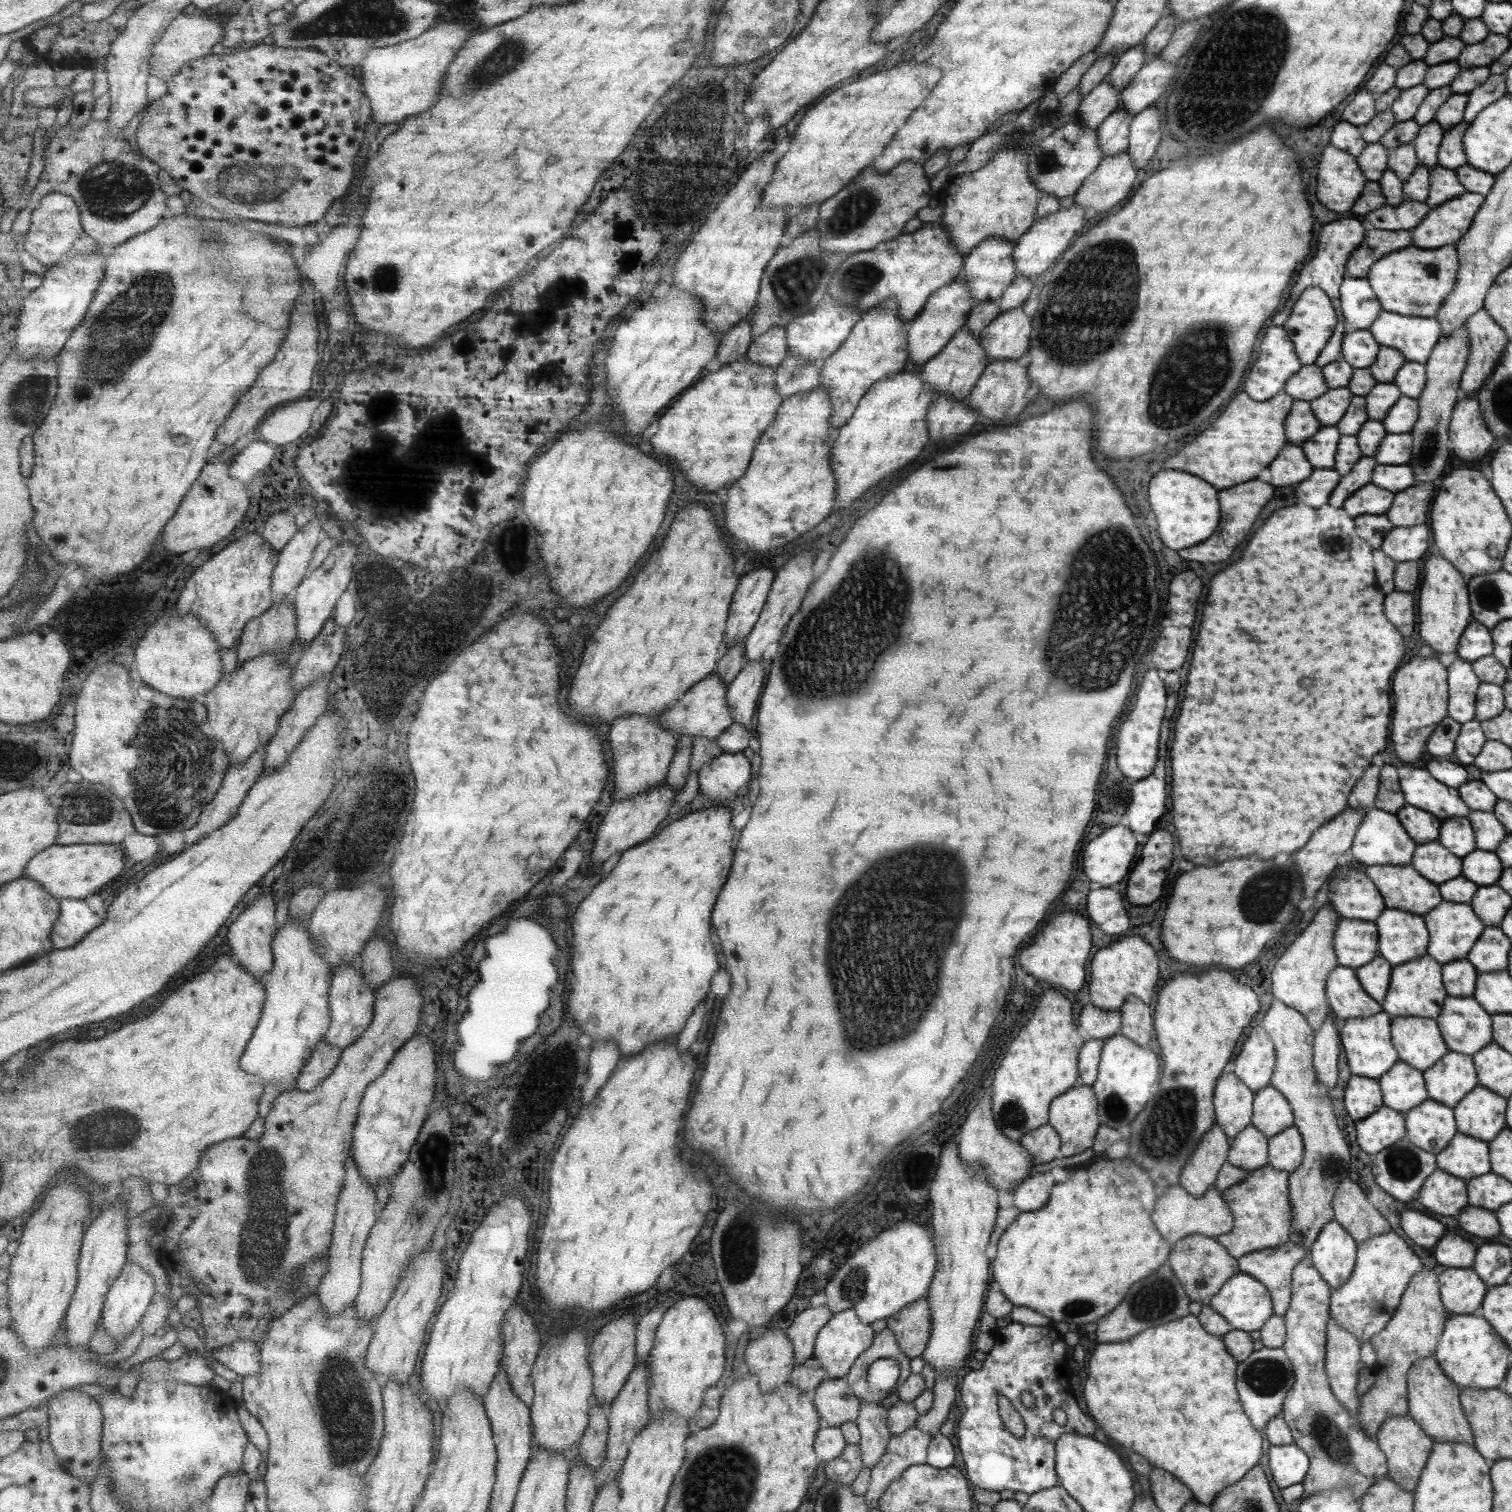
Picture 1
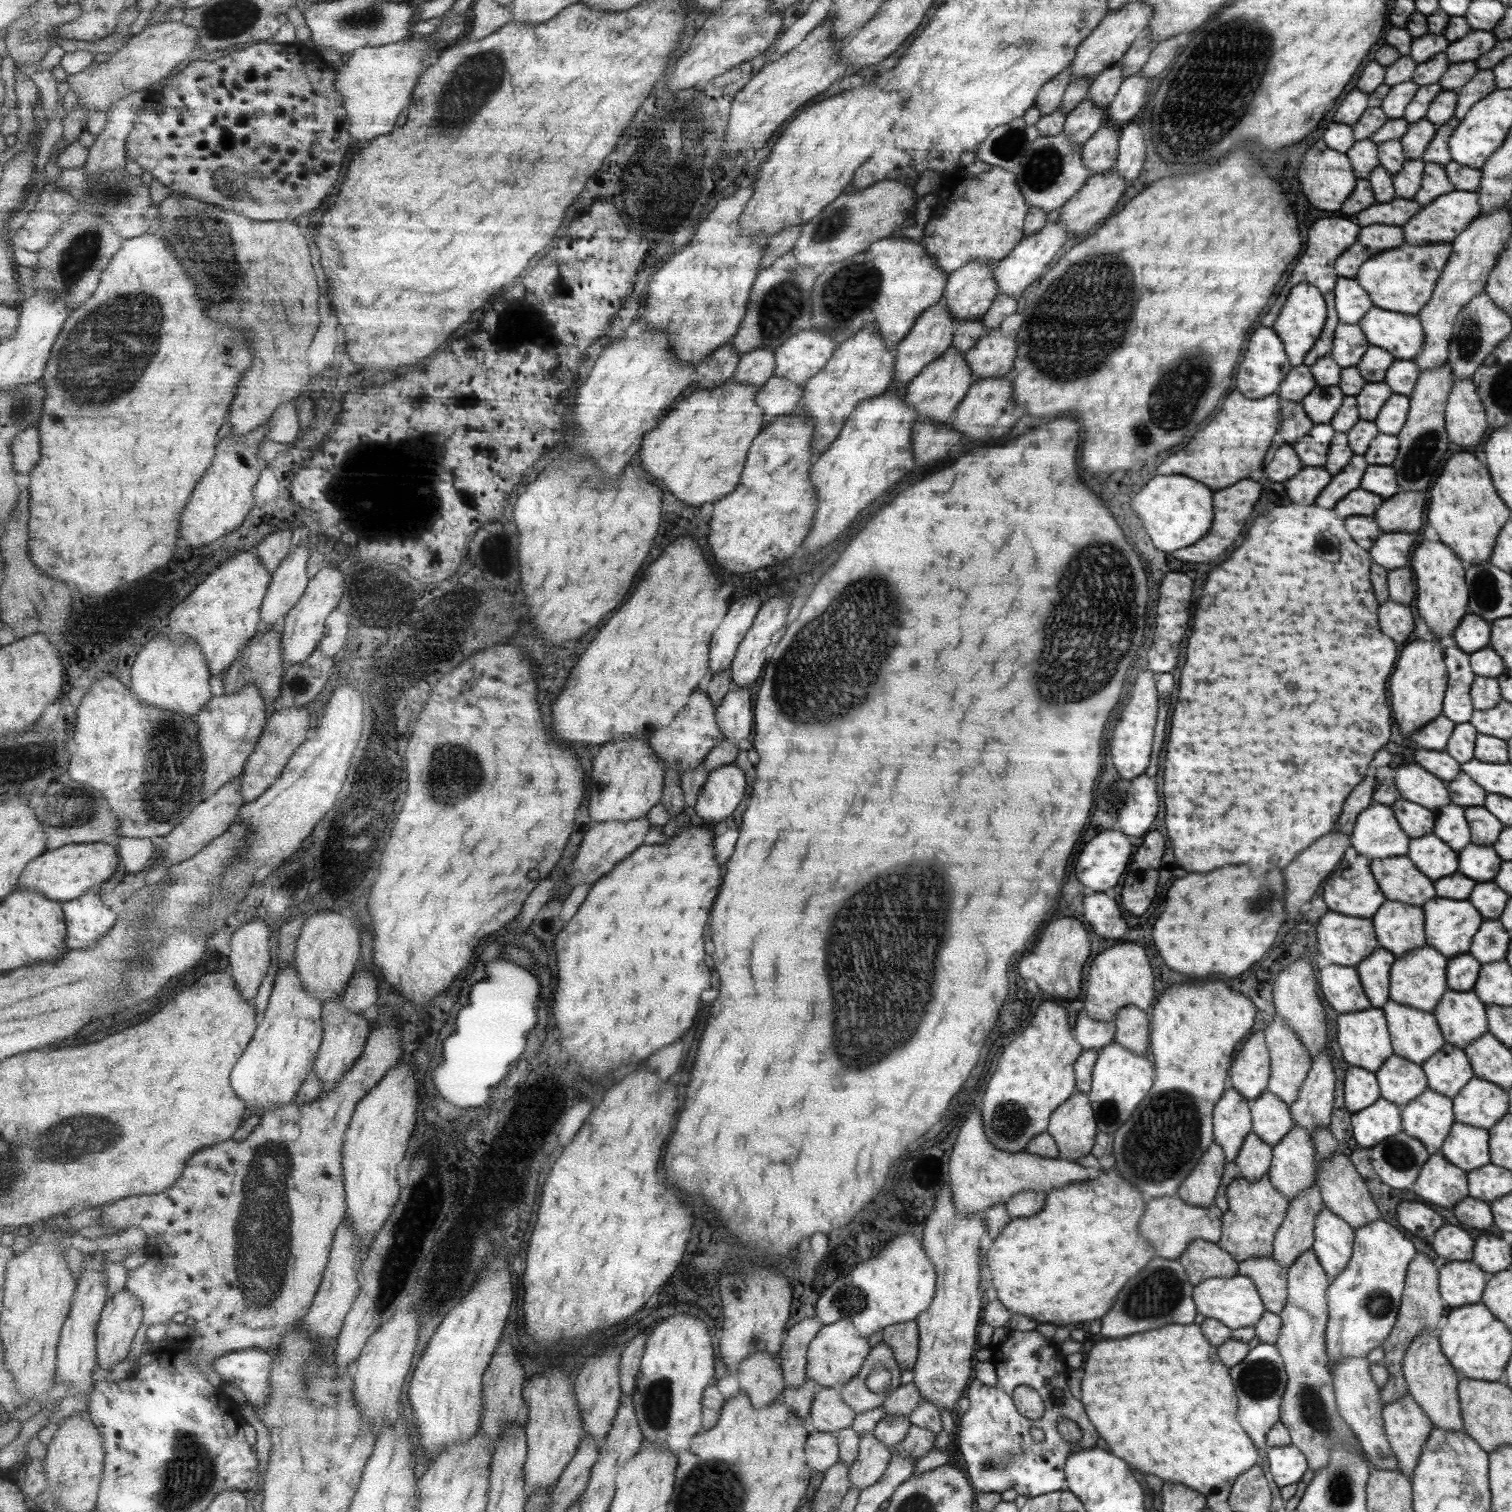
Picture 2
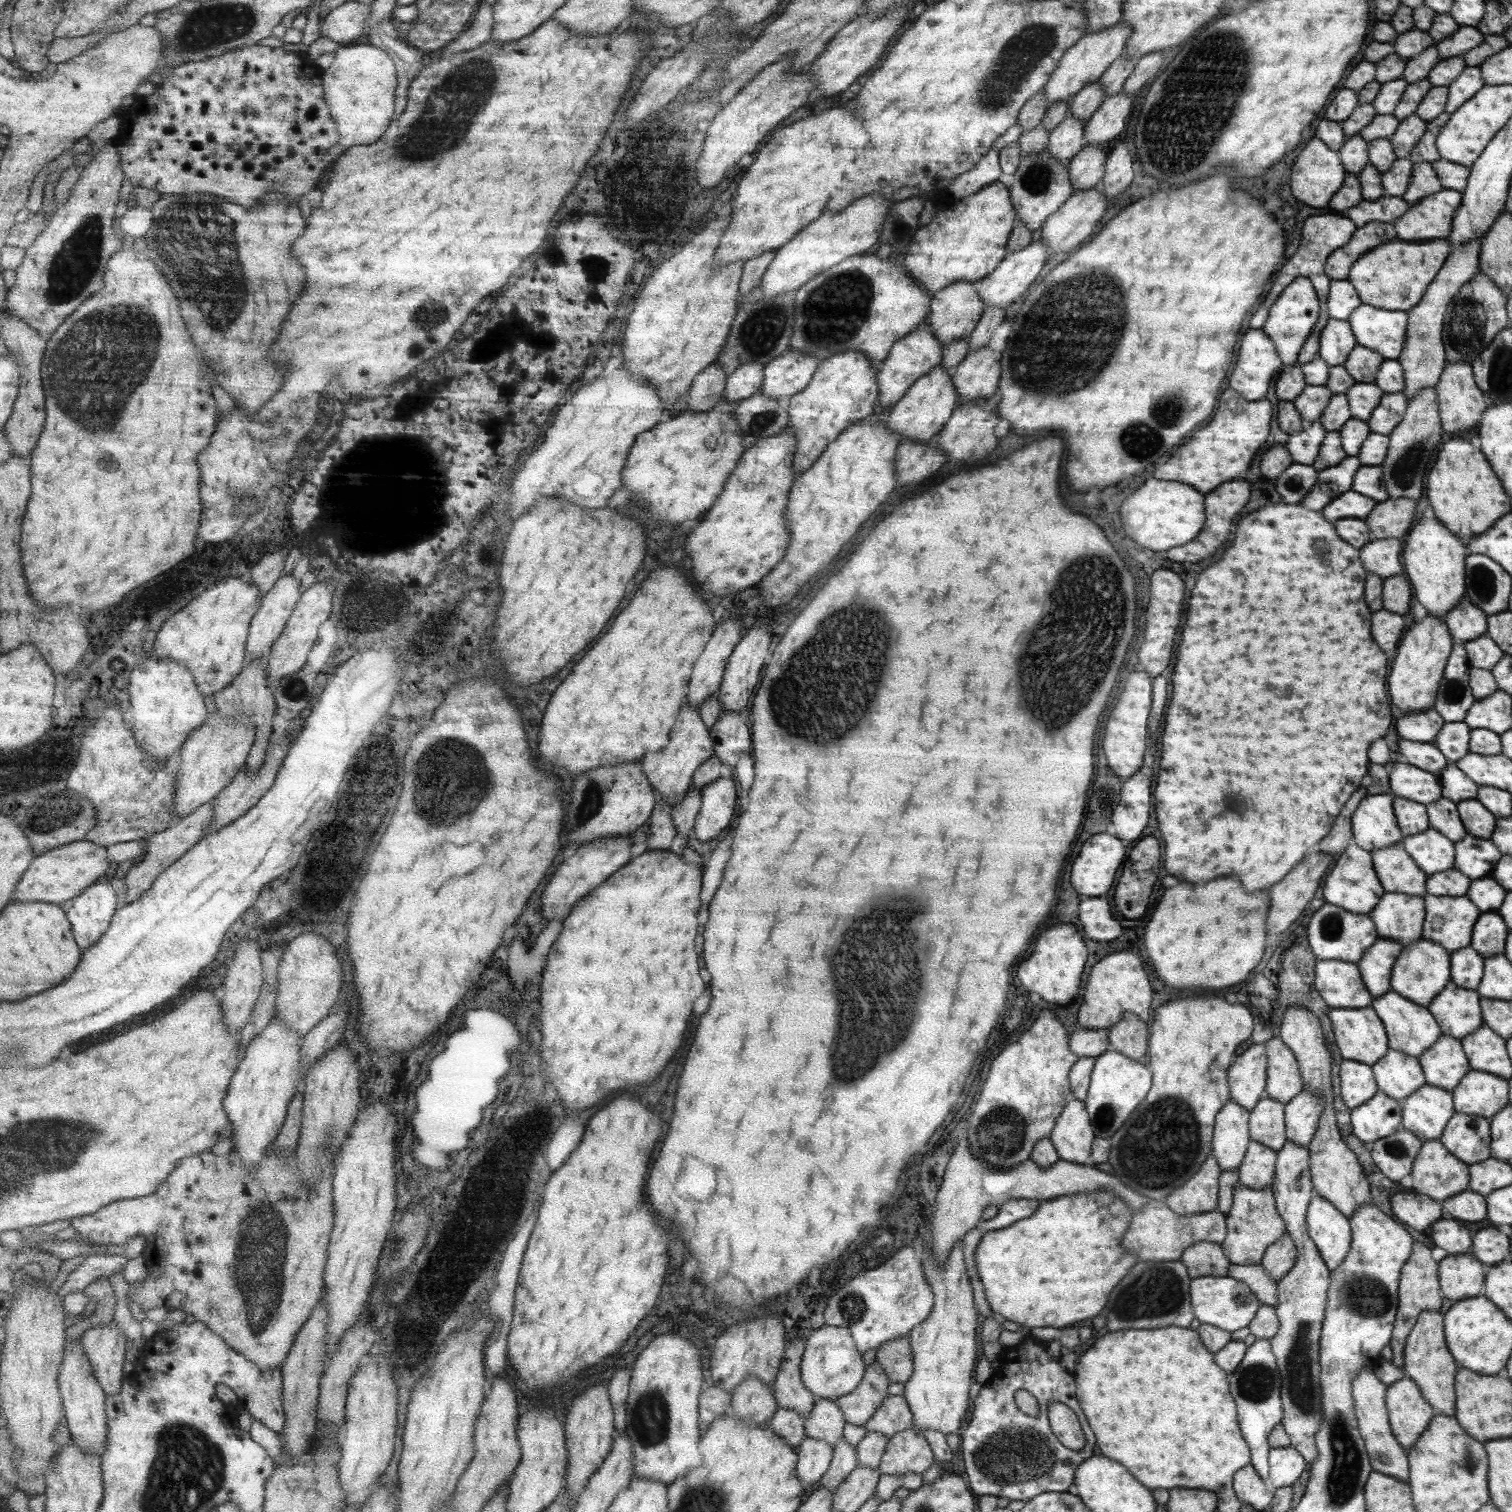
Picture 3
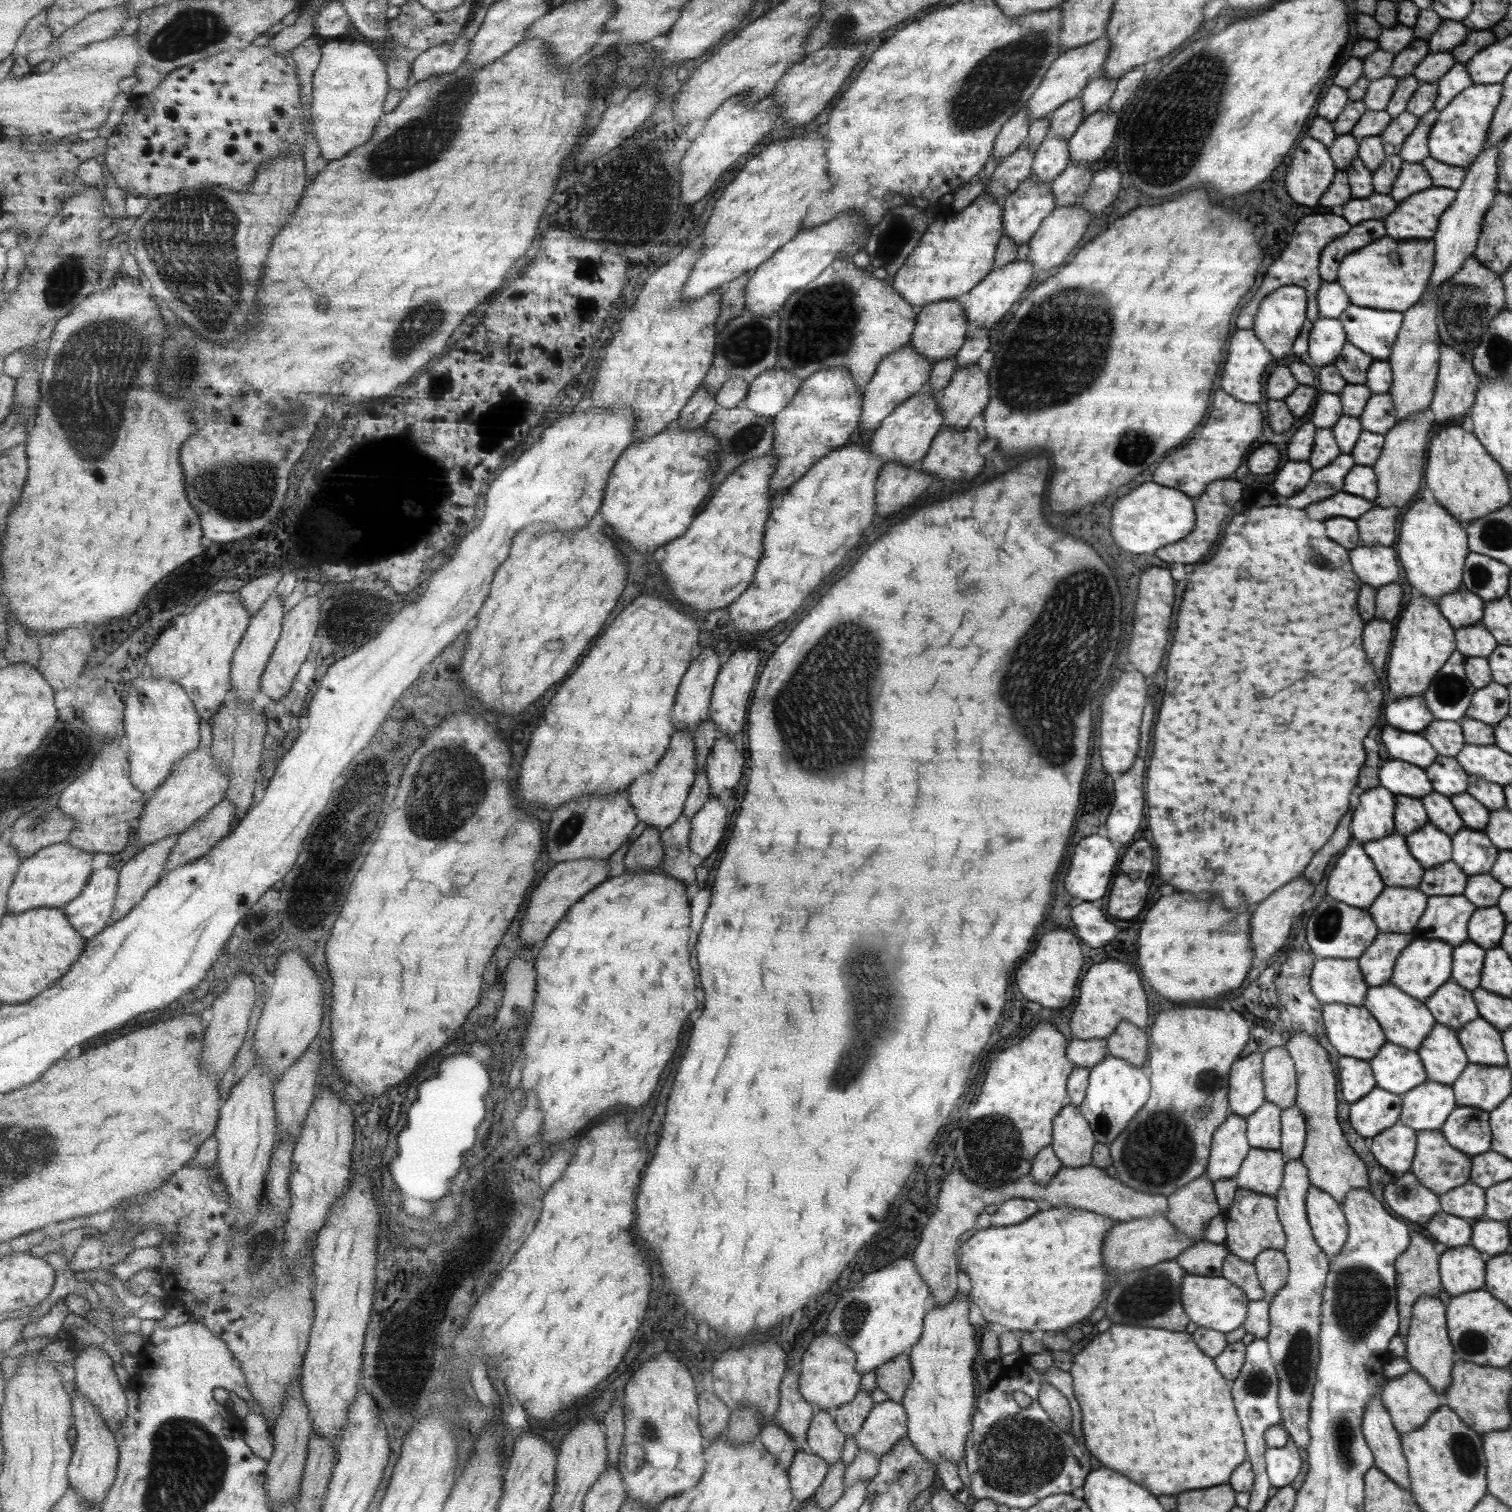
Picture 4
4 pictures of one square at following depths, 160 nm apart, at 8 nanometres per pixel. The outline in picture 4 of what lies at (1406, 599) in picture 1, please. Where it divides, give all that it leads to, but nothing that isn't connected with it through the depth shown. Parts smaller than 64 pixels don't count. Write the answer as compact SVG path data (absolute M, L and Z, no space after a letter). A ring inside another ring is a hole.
M1371 620L1365 624L1365 654L1369 654L1369 662L1377 666L1377 676L1385 678L1385 660L1389 652L1389 644L1393 638L1393 626L1384 620Z

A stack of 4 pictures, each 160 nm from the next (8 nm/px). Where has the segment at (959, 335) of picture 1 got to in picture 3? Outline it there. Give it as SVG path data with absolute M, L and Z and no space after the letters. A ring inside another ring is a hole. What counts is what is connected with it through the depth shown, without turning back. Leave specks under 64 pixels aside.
M943 366L935 367L923 377L916 378L911 388L888 410L886 425L890 431L898 434L901 440L909 439L919 444L931 443L945 422L956 410L959 398L956 387L952 385L951 372Z

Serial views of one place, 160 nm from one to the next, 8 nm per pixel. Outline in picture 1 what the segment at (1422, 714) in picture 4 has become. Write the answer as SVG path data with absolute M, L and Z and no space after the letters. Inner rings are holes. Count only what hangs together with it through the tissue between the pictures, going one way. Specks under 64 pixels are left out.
M1445 717L1428 738L1428 744L1425 745L1427 753L1434 758L1452 759L1461 725L1452 718Z

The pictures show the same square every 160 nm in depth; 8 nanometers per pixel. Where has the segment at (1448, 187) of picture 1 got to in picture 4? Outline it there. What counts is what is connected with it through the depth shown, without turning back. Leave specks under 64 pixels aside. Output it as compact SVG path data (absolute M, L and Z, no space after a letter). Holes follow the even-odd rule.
M1405 161L1401 162L1399 175L1393 183L1393 189L1388 194L1393 202L1397 204L1404 202L1405 198L1411 197L1411 194L1432 187L1431 176L1424 170L1419 163L1412 164Z

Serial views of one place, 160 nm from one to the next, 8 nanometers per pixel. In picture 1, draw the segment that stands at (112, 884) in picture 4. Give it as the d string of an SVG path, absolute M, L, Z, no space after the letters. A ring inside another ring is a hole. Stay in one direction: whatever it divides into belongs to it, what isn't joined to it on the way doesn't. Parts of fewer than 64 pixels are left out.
M64 898L60 903L60 918L52 932L52 945L57 950L75 946L103 924L104 920L91 911L85 900Z

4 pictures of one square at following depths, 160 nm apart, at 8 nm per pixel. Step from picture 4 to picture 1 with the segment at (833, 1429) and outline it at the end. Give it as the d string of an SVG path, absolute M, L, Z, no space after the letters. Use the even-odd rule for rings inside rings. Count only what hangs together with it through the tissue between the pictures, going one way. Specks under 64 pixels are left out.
M825 1377L812 1393L822 1429L856 1420L860 1408L859 1399L844 1378Z

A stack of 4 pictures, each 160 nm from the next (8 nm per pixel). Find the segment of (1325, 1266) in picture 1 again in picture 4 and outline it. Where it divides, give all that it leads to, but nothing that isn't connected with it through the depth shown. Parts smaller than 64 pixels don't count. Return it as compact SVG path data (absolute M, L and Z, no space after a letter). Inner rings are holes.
M1311 1186L1307 1194L1307 1217L1313 1239L1328 1259L1334 1257L1348 1239L1343 1208L1328 1192Z

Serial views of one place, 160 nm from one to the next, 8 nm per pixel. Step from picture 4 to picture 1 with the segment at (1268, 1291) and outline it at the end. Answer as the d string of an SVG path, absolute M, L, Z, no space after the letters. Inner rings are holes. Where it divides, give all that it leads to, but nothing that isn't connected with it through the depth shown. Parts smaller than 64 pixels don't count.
M1273 997L1259 1024L1275 1044L1276 1060L1270 1084L1284 1095L1292 1108L1292 1126L1300 1132L1304 1144L1304 1160L1300 1168L1288 1174L1288 1195L1292 1204L1289 1242L1308 1249L1319 1237L1320 1230L1335 1218L1332 1198L1340 1182L1348 1178L1349 1146L1335 1124L1328 1088L1316 1077L1312 1063L1315 1032L1307 1019L1300 1011Z

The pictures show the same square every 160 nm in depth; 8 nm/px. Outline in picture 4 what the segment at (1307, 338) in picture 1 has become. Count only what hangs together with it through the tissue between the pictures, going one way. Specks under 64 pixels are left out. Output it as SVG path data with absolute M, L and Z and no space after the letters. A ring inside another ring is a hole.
M1281 286L1265 297L1261 302L1261 308L1256 310L1256 317L1253 319L1251 330L1256 333L1273 358L1285 358L1291 352L1292 344L1304 328L1304 321L1307 320L1308 297L1303 287Z

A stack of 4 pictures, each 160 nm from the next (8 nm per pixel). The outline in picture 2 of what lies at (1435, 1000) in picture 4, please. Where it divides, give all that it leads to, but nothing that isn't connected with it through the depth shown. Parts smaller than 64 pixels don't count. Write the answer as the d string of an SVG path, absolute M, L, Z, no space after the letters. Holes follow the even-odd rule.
M1447 990L1432 1014L1439 1023L1444 1042L1460 1047L1461 1050L1488 1032L1487 1006L1477 998L1474 991Z

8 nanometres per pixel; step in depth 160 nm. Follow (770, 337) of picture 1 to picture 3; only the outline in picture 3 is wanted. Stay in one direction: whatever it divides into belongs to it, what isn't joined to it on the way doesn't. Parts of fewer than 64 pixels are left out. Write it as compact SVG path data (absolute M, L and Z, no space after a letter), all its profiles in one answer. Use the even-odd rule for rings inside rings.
M760 362L738 366L726 377L723 400L740 401L759 392L763 382L763 367Z

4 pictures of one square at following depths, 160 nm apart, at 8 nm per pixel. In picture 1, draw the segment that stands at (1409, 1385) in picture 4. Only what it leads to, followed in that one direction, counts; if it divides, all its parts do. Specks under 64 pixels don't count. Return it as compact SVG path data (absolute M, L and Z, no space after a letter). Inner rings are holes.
M1406 1413L1405 1416L1393 1416L1381 1425L1374 1438L1378 1446L1384 1451L1387 1459L1386 1476L1393 1482L1399 1483L1401 1490L1413 1492L1420 1480L1420 1474L1427 1464L1428 1456L1434 1441L1420 1429L1419 1423Z

